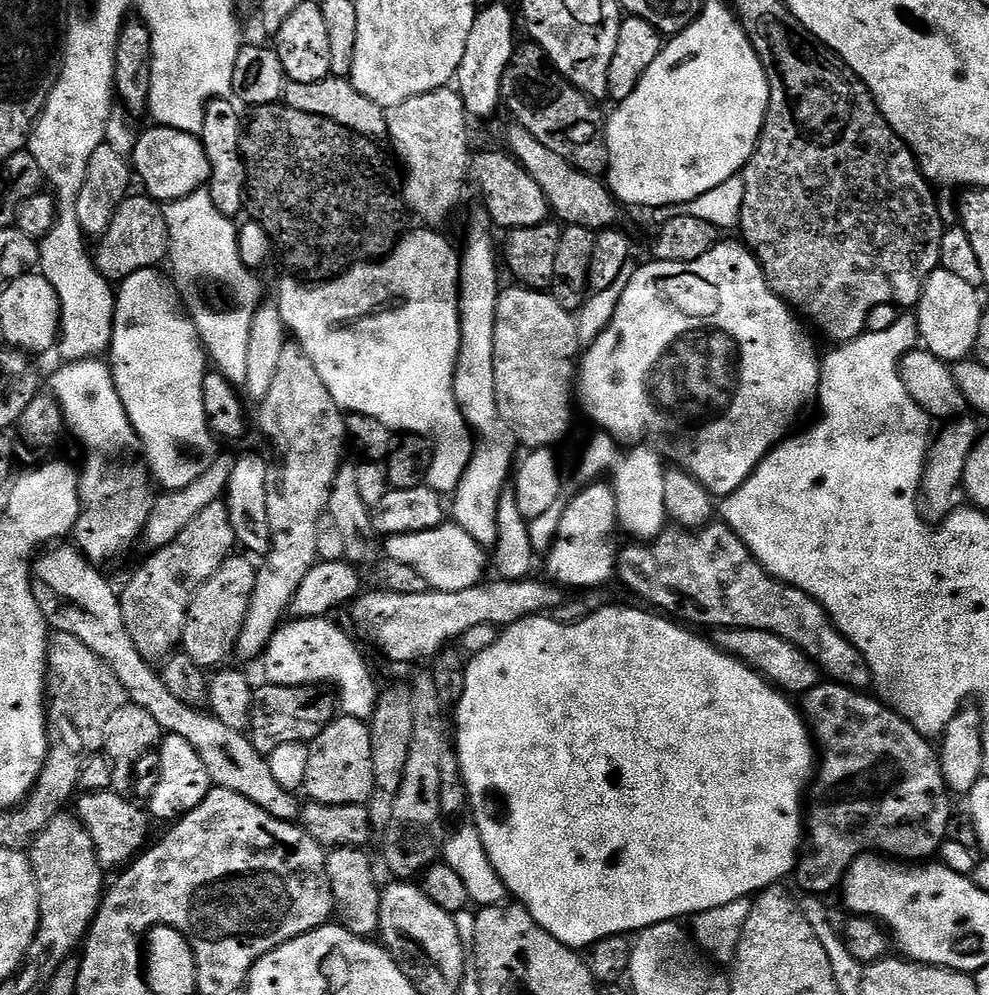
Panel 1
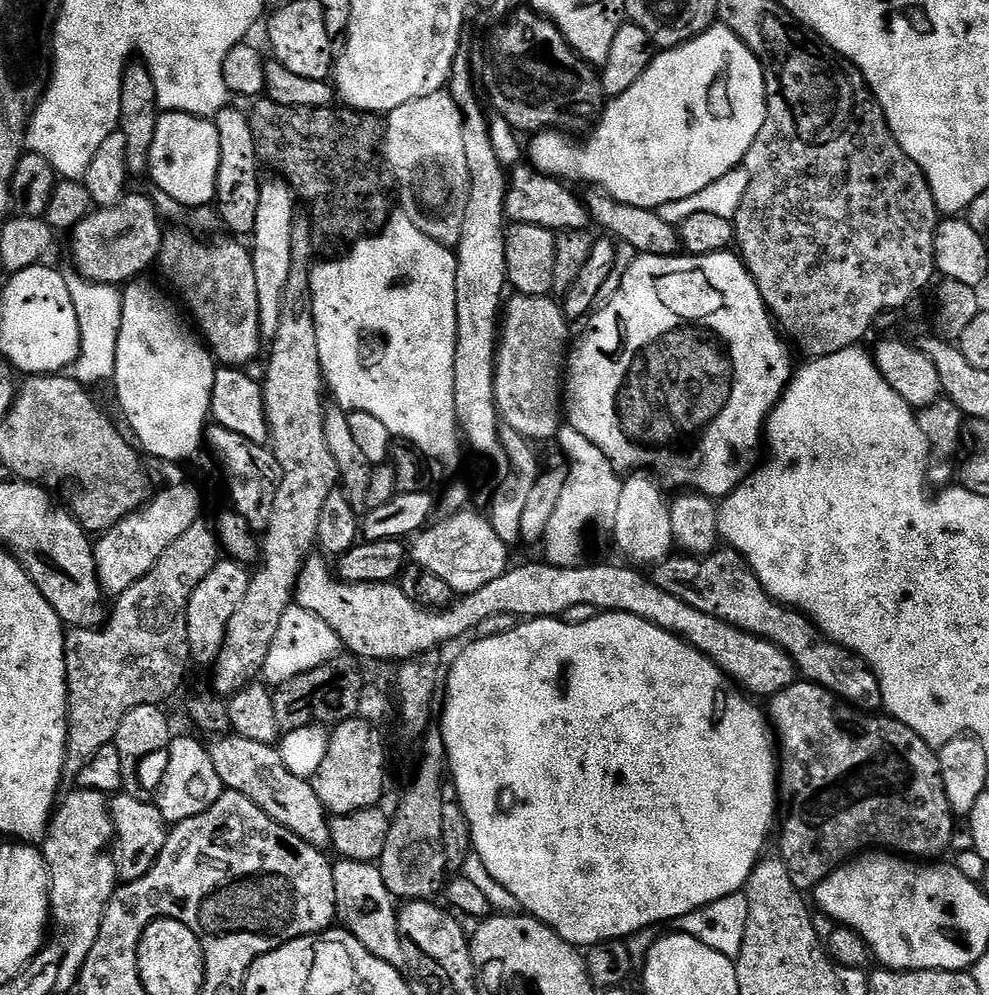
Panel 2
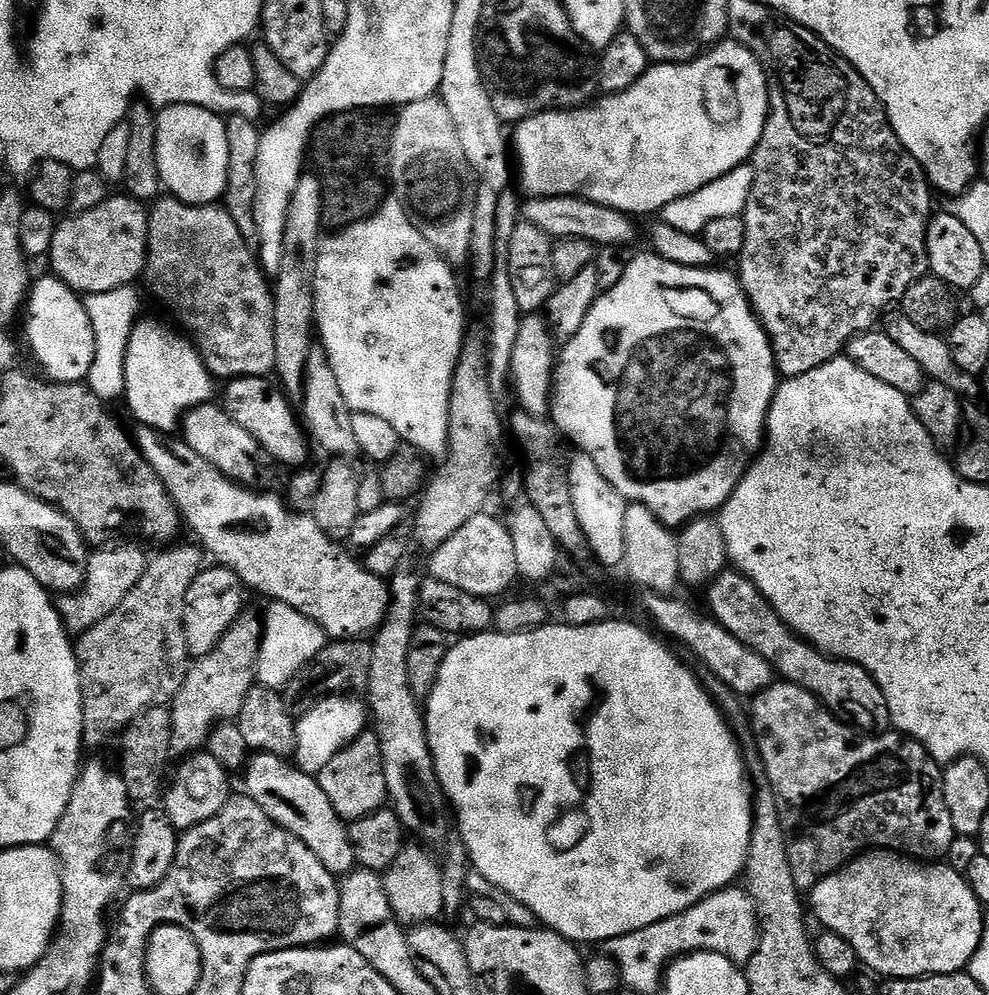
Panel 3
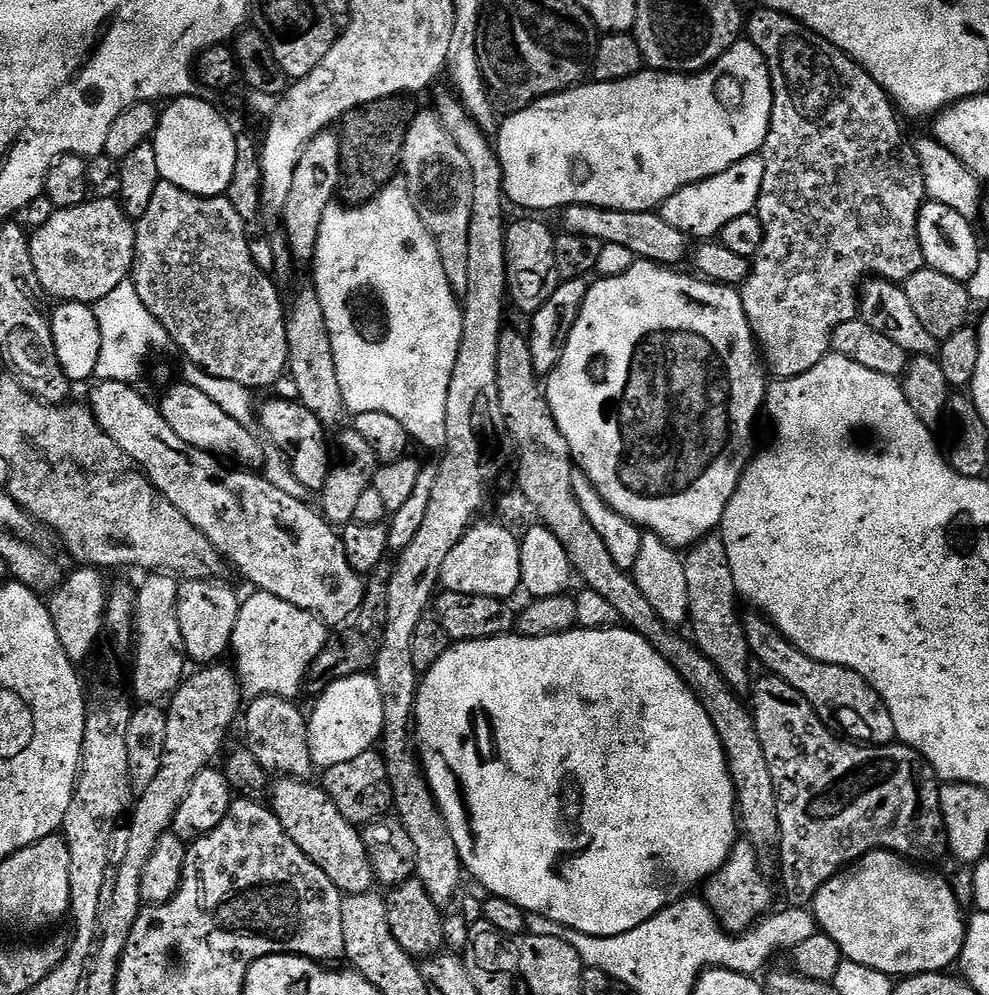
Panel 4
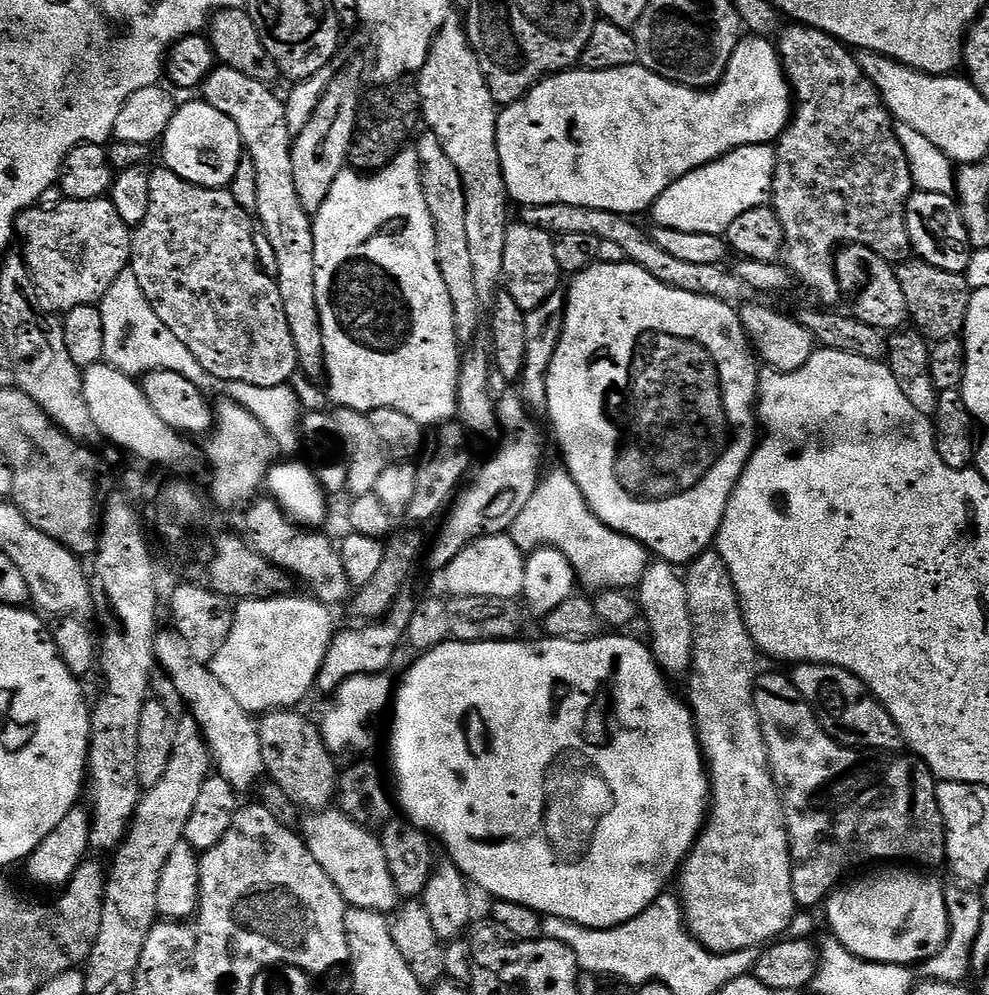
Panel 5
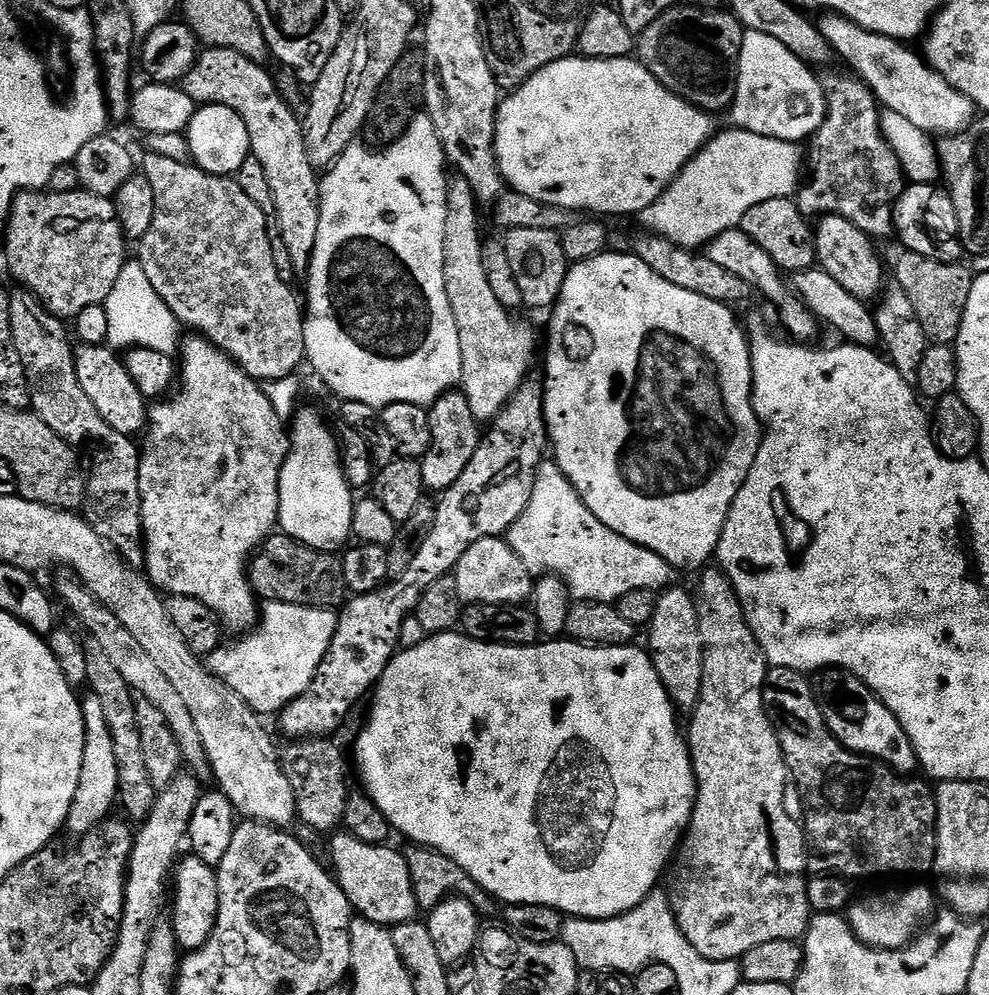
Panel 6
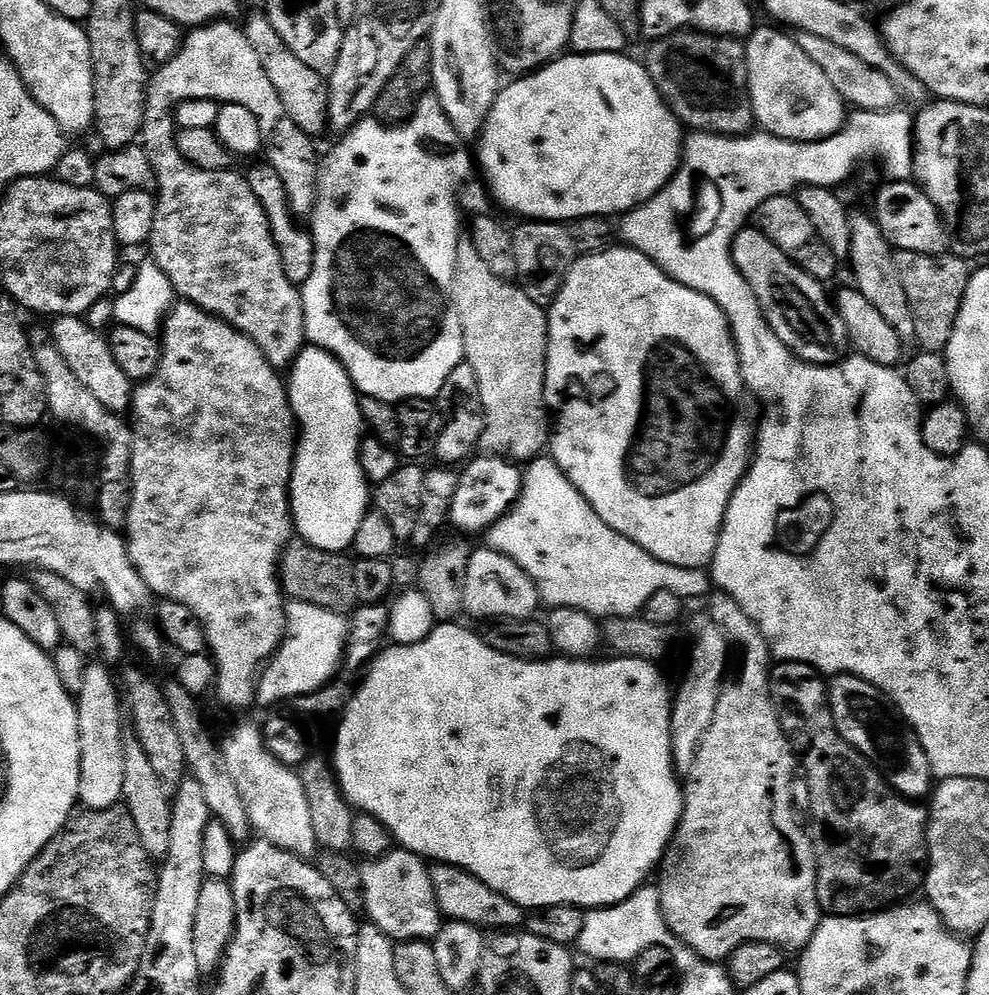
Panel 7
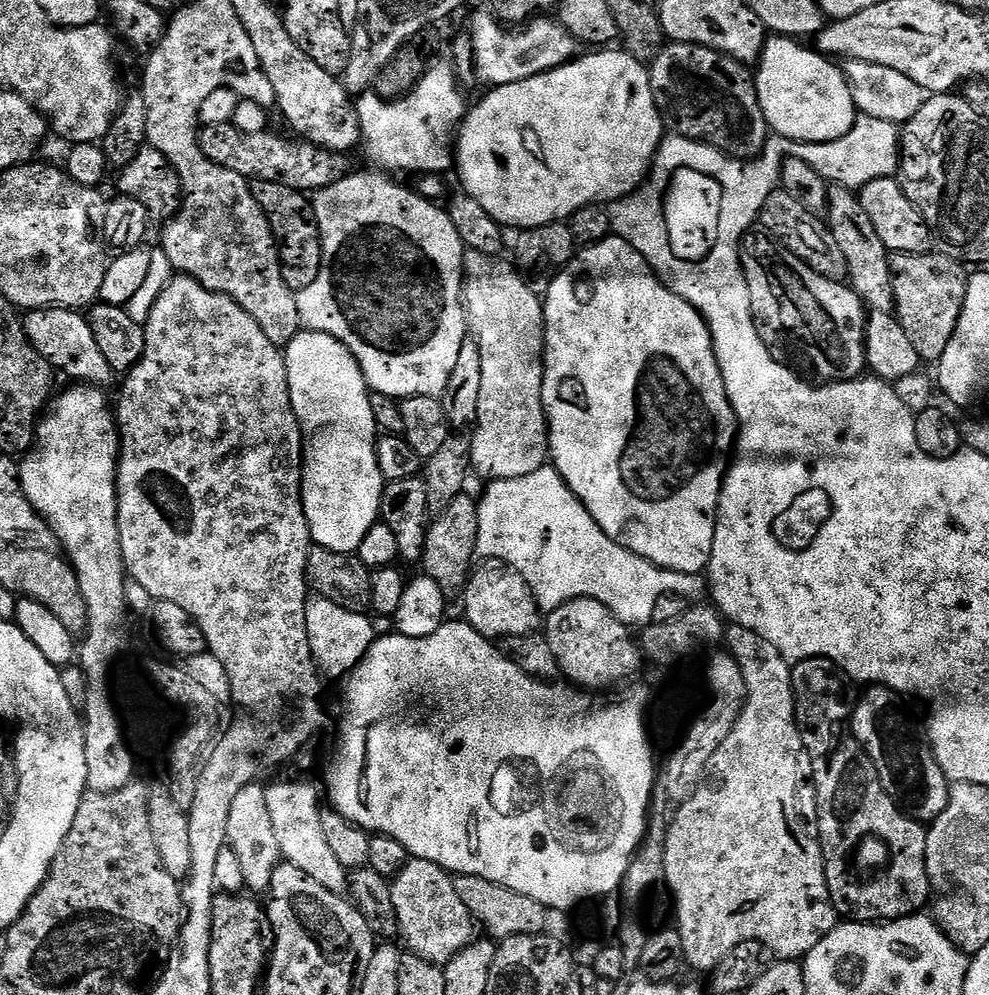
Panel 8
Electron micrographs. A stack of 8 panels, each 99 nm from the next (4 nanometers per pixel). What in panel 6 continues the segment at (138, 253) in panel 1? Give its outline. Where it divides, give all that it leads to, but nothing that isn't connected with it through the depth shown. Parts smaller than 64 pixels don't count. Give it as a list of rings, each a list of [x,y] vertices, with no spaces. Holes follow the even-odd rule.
[[[47,190],[17,192],[2,240],[8,268],[17,280],[15,283],[33,292],[37,300],[61,318],[75,318],[87,307],[103,305],[126,263],[126,237],[116,217],[115,203],[107,196],[95,196],[83,190],[66,194]]]

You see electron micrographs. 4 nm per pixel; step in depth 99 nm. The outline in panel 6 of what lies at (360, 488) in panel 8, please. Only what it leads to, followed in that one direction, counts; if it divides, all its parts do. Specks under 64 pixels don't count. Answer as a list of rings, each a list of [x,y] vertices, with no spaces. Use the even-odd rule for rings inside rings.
[[[303,408],[290,421],[288,457],[280,471],[278,528],[283,535],[293,536],[306,546],[335,553],[343,549],[352,536],[354,492],[344,477],[334,432],[328,429],[327,422],[314,409]]]

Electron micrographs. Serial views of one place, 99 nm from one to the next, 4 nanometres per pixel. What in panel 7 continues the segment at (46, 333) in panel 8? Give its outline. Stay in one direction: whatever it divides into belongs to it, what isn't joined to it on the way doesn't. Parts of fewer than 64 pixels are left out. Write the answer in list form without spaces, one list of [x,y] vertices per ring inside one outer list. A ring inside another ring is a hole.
[[[58,316],[51,321],[52,336],[50,343],[56,347],[58,354],[66,358],[70,370],[78,377],[78,382],[102,402],[112,412],[124,414],[131,409],[134,381],[122,374],[118,362],[114,359],[114,353],[108,345],[107,335],[103,331],[94,329],[88,324],[87,319],[79,316]]]

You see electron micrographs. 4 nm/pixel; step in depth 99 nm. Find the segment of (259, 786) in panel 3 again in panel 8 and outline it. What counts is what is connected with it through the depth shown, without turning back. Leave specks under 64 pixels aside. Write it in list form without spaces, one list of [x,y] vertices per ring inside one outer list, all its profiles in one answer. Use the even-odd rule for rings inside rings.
[[[409,859],[408,865],[391,877],[390,899],[395,927],[400,927],[411,955],[443,966],[477,939],[478,925],[462,906],[454,890],[453,877],[434,862]]]

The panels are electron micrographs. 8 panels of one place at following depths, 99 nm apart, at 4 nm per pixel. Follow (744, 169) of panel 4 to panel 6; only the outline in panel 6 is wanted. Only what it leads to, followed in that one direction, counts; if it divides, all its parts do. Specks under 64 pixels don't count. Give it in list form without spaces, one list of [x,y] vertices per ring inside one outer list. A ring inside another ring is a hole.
[[[729,127],[729,132],[717,131],[704,149],[672,180],[671,186],[646,210],[638,214],[638,220],[645,224],[647,231],[661,236],[682,248],[703,249],[718,234],[739,226],[742,214],[758,202],[770,202],[770,198],[795,197],[802,184],[802,152],[790,140],[766,138],[762,134],[747,132],[741,128]]]

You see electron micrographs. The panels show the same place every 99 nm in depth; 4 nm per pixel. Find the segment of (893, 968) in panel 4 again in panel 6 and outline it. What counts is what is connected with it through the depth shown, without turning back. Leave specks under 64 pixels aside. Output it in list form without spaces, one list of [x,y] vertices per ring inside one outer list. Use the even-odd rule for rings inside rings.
[[[920,882],[913,884],[916,884],[913,888],[904,888],[901,892],[884,892],[869,900],[857,899],[846,912],[853,934],[871,948],[904,948],[911,944],[929,923],[934,912],[931,890],[923,888]]]

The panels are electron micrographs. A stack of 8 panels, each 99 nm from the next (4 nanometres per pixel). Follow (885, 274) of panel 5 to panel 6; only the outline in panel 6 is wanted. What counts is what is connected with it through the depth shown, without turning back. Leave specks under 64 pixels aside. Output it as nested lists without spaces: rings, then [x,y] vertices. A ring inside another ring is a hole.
[[[821,216],[815,221],[814,235],[820,247],[816,249],[816,264],[818,268],[830,274],[834,282],[846,289],[846,294],[854,294],[854,298],[872,302],[884,292],[884,264],[876,253],[873,237],[867,236],[854,222],[841,216]]]

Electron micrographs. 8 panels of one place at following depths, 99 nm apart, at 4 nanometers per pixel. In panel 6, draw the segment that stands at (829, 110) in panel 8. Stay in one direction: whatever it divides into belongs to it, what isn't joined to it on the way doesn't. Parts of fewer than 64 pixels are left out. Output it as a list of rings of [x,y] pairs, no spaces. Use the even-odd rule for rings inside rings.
[[[745,31],[740,68],[736,72],[736,97],[730,109],[731,123],[766,138],[807,141],[822,126],[828,112],[823,83],[812,72],[815,71],[809,65],[790,54],[770,34]]]

